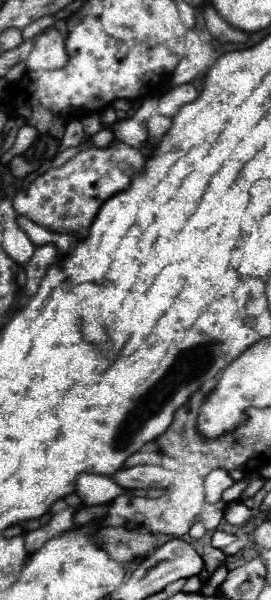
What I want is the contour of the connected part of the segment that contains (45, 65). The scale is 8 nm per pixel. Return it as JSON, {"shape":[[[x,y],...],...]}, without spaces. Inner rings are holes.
{"shape":[[[48,28],[34,38],[34,50],[26,60],[28,70],[56,70],[68,62],[64,38],[56,28]]]}

